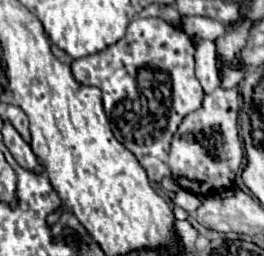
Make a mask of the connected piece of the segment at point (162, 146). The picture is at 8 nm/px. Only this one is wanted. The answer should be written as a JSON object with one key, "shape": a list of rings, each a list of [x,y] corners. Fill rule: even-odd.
{"shape":[[[138,17],[124,38],[102,53],[72,61],[76,81],[102,89],[104,109],[114,137],[136,155],[152,183],[170,175],[168,149],[182,119],[202,105],[202,87],[194,75],[194,43],[164,19]]]}

